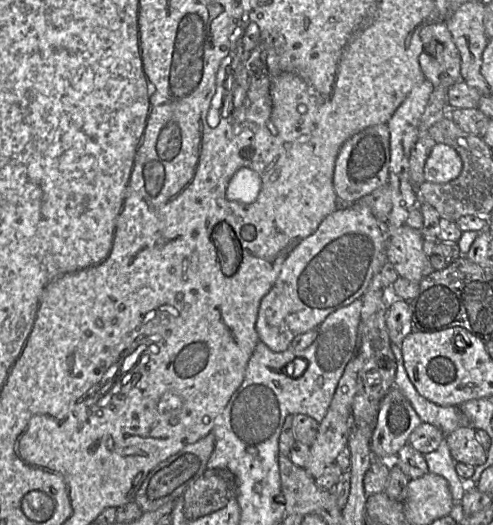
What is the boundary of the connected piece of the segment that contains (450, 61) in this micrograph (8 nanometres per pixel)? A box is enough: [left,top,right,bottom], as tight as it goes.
[419,23,461,87]

